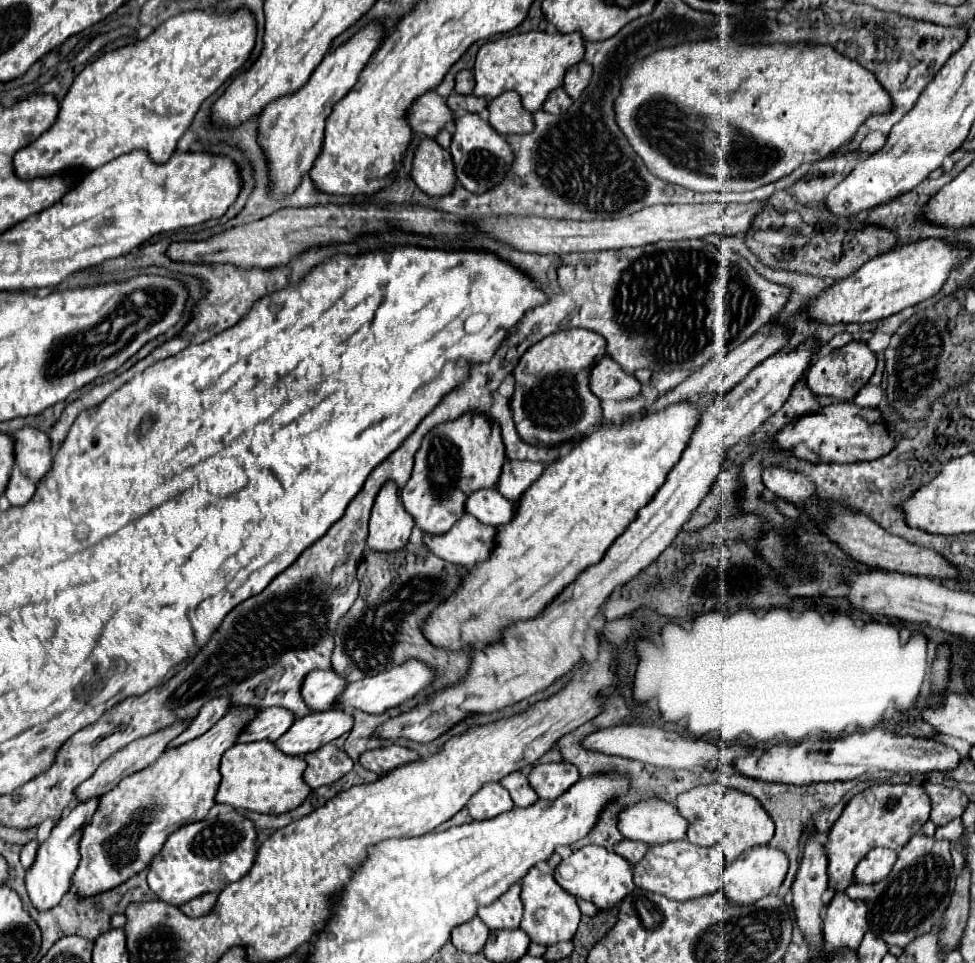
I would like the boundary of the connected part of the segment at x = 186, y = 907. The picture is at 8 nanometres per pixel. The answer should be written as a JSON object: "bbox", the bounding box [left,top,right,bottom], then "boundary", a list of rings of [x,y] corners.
{"bbox":[180,893,218,917],"boundary":[[[204,893],[204,895],[200,895],[200,897],[196,897],[196,899],[188,901],[188,903],[184,903],[180,907],[180,911],[184,915],[188,915],[188,917],[202,917],[204,913],[208,913],[214,907],[216,897],[218,897],[216,893]]]}

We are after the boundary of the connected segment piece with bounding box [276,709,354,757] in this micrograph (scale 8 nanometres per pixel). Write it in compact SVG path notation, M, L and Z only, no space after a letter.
M328 709L320 713L312 713L294 721L288 733L276 741L276 747L288 755L306 755L312 753L326 743L342 737L352 729L352 715L342 709Z

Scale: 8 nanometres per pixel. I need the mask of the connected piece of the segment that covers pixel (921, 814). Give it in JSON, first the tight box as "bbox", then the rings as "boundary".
{"bbox":[828,783,930,891],"boundary":[[[902,783],[902,785],[872,785],[862,793],[854,795],[838,821],[832,825],[828,833],[828,879],[830,887],[836,891],[844,891],[854,881],[854,869],[858,861],[874,847],[890,847],[900,849],[910,841],[912,835],[920,831],[920,827],[930,817],[930,797],[926,795],[922,785]]]}

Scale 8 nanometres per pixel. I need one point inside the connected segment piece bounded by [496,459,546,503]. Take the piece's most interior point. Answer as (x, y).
(517, 476)

